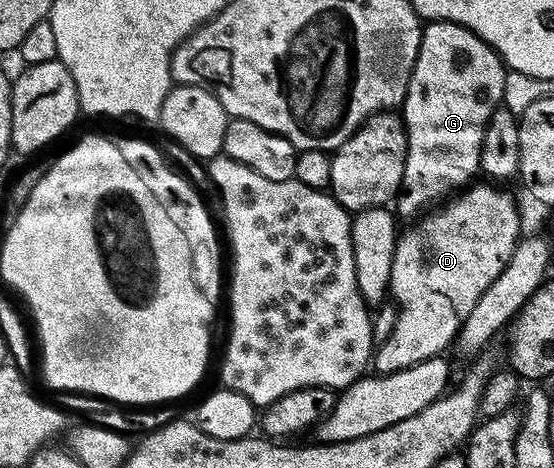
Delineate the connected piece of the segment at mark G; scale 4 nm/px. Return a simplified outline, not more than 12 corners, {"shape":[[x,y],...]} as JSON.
{"shape":[[467,27],[422,28],[396,212],[478,176],[507,66]]}

